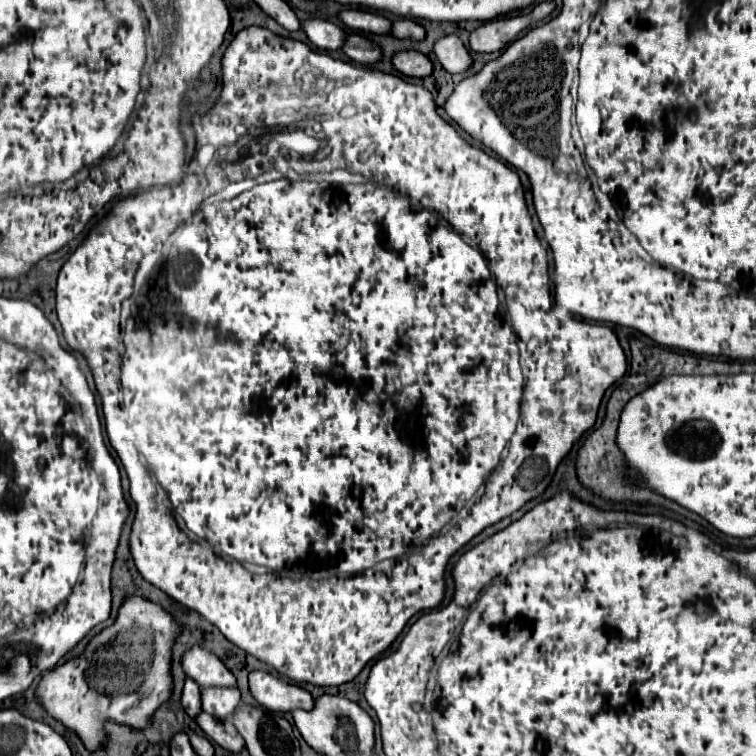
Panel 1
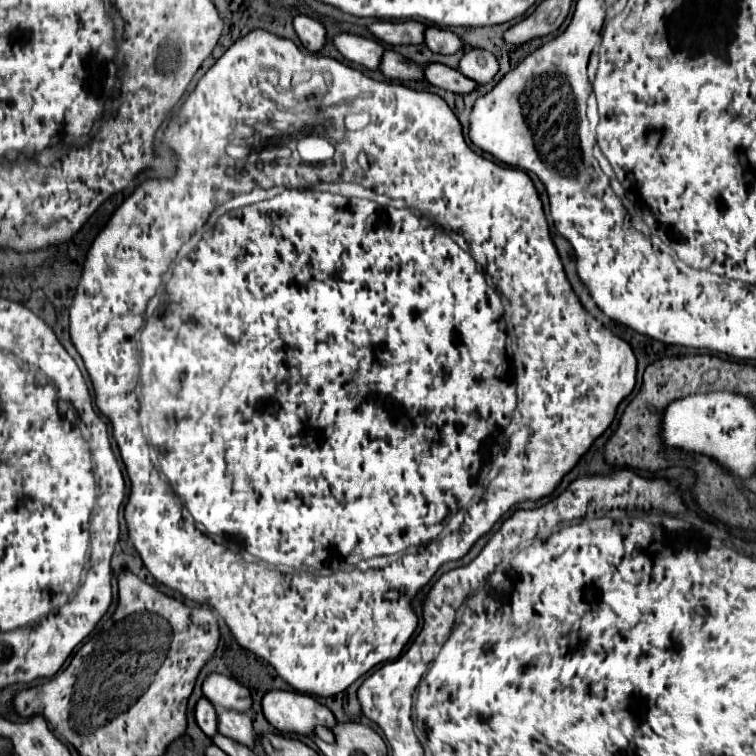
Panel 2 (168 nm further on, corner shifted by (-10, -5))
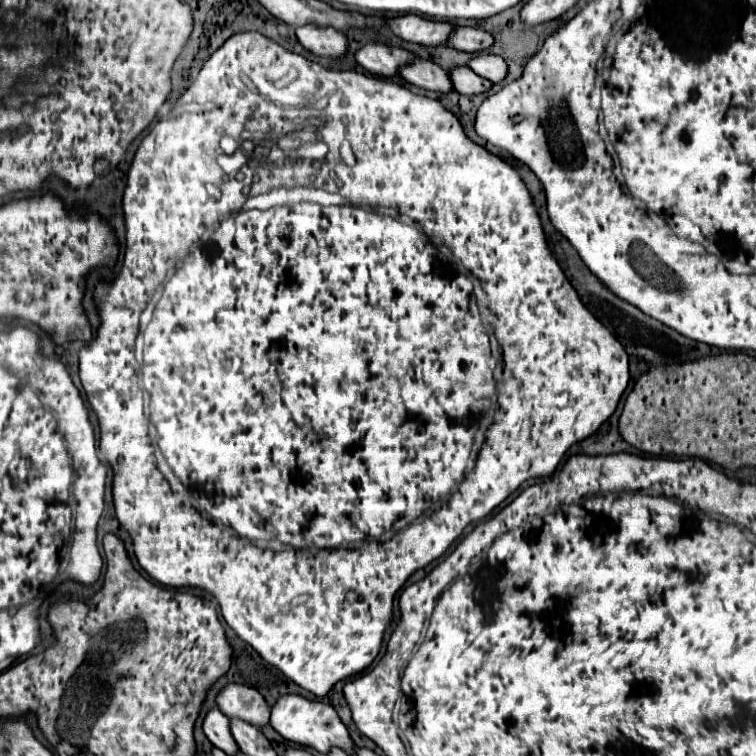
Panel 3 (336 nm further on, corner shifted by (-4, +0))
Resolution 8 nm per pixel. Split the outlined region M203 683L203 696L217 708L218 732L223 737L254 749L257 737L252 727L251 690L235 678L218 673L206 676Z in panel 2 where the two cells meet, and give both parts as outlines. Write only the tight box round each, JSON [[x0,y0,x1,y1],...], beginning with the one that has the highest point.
[[201,673,251,713],[217,709,255,749]]

